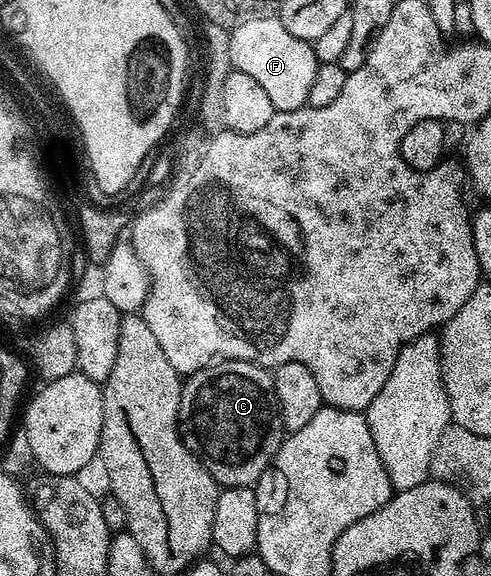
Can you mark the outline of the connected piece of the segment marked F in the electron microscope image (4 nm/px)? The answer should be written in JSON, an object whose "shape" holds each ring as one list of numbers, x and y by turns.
{"shape":[[279,17,247,21,230,32,230,60,233,70,246,72,270,95,276,110,297,110,308,105,314,72,320,63,311,42,302,40,287,30]]}

